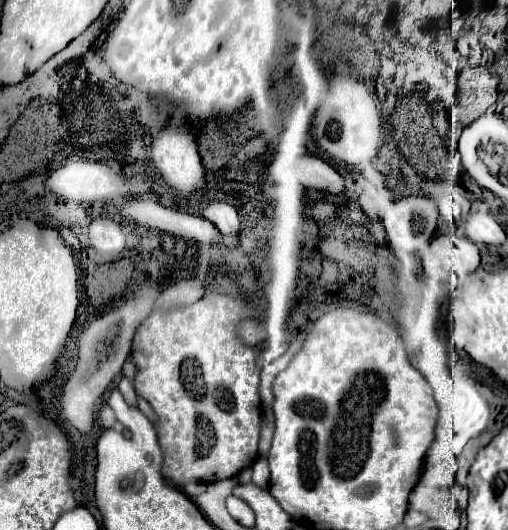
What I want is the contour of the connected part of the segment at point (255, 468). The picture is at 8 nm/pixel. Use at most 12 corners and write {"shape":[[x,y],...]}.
{"shape":[[259,457],[252,466],[252,481],[266,488],[270,480],[268,462]]}

